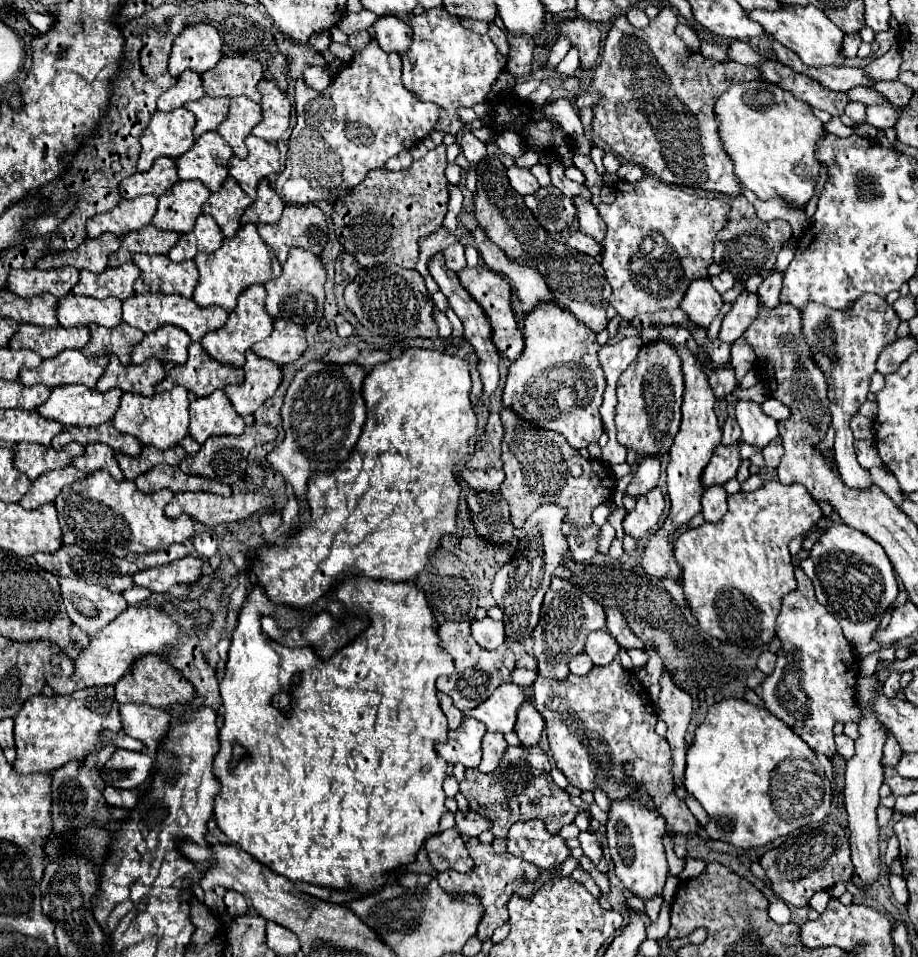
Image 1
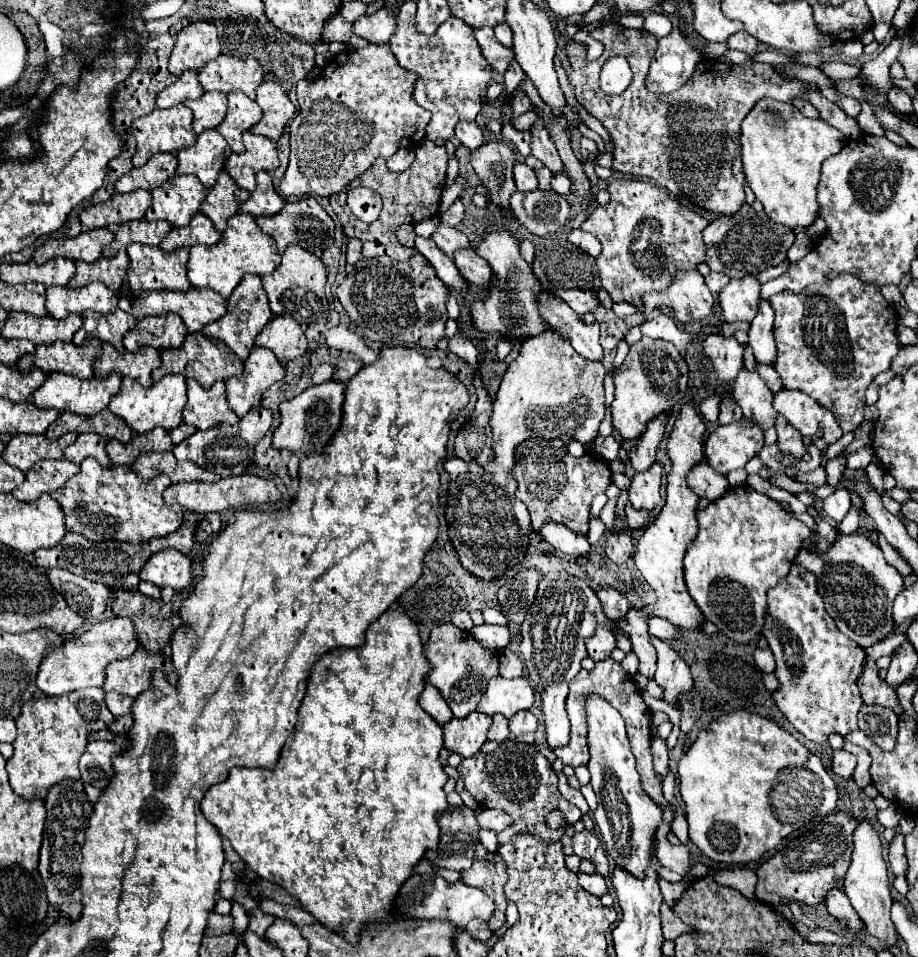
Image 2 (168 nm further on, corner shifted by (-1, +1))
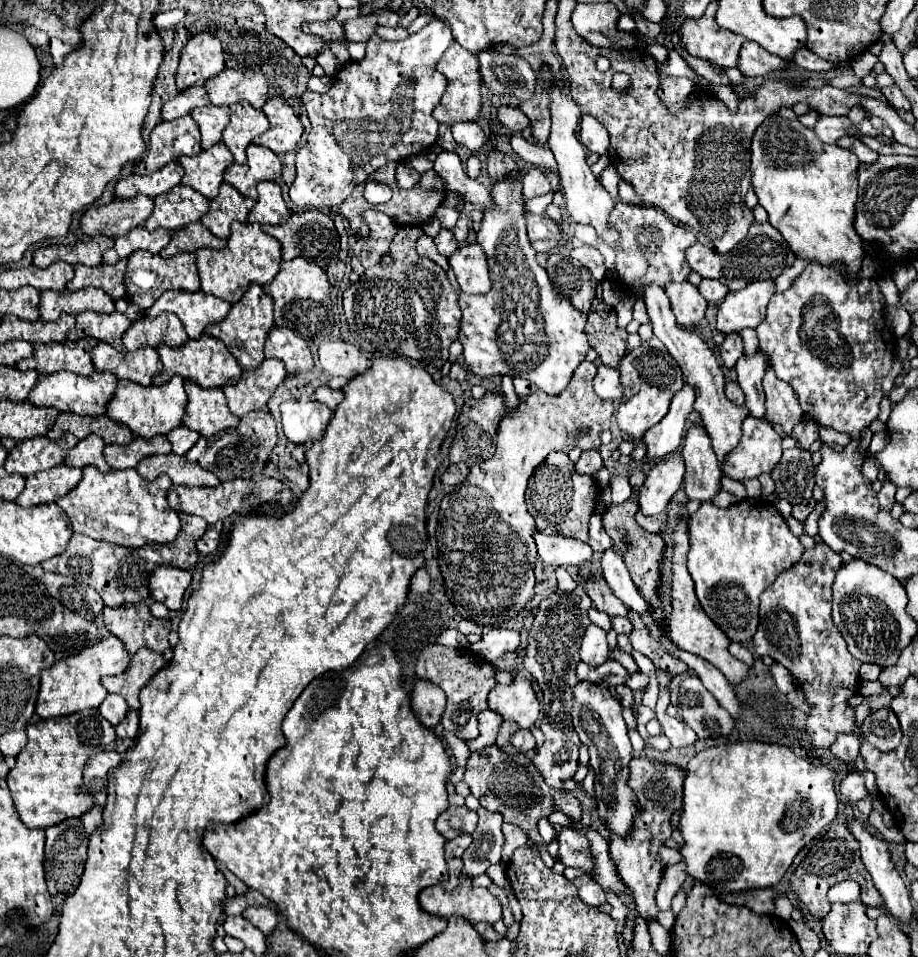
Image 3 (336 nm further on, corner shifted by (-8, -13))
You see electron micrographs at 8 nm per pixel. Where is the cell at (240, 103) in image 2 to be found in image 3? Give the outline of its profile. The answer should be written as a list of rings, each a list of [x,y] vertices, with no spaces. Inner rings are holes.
[[[249,103],[231,105],[231,121],[223,131],[223,143],[233,153],[235,163],[245,163],[247,145],[269,129],[269,121],[263,111],[253,109]]]

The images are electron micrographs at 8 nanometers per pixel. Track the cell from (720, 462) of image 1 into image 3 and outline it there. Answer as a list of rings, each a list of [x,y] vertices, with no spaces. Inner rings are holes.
[[[747,417],[743,421],[743,437],[737,443],[737,447],[725,455],[721,471],[729,479],[745,481],[751,477],[759,477],[761,473],[771,473],[773,467],[779,463],[779,459],[781,459],[781,435],[769,423]]]

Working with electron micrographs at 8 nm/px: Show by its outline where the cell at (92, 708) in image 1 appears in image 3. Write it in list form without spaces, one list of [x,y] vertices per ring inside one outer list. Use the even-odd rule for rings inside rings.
[[[85,709],[65,717],[43,719],[27,729],[27,745],[17,755],[17,765],[7,775],[15,809],[21,821],[29,827],[49,827],[67,817],[81,817],[93,805],[93,797],[83,791],[83,765],[87,759],[103,751],[115,741],[115,727],[101,717],[97,709]]]

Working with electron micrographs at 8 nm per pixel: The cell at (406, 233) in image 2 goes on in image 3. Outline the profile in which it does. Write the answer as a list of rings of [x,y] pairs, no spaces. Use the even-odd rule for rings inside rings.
[[[401,227],[391,241],[393,263],[367,269],[357,283],[343,291],[343,311],[351,335],[363,351],[377,357],[411,357],[441,367],[449,357],[449,345],[457,339],[461,307],[447,273],[415,251],[421,227]]]

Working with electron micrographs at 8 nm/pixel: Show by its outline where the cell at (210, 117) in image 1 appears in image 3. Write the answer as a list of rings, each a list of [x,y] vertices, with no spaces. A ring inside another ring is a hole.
[[[205,105],[205,107],[197,107],[191,111],[191,117],[195,119],[195,123],[201,129],[201,147],[203,149],[209,149],[211,145],[221,141],[223,129],[229,123],[229,115],[231,111],[227,105],[221,105],[221,107]]]

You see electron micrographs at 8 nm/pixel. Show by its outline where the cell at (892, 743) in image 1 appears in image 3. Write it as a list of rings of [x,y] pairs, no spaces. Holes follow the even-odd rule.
[[[883,707],[873,711],[863,721],[863,735],[865,735],[865,741],[869,741],[873,747],[877,747],[883,753],[889,753],[889,751],[895,751],[901,741],[901,727],[895,713]]]

